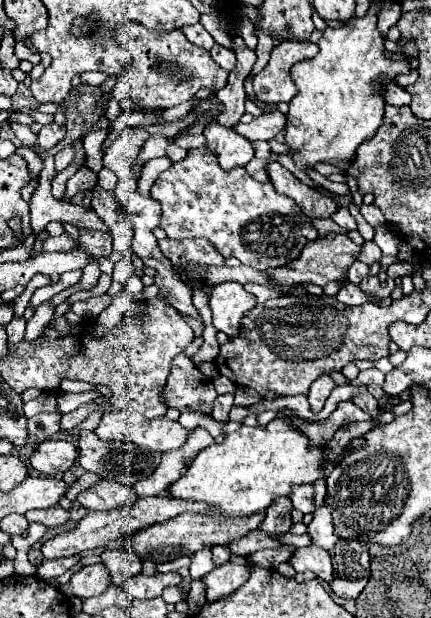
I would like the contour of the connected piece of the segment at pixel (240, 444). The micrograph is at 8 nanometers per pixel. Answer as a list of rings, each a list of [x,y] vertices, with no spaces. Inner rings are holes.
[[[277,417],[265,427],[243,425],[239,431],[227,433],[223,443],[201,449],[183,477],[169,487],[169,495],[205,501],[215,507],[209,515],[253,515],[265,511],[279,497],[291,497],[295,485],[317,483],[325,477],[323,469],[329,463],[337,465],[347,453],[343,451],[335,461],[331,461],[325,453],[325,445],[327,443],[311,447],[309,437],[287,423],[285,417]]]

